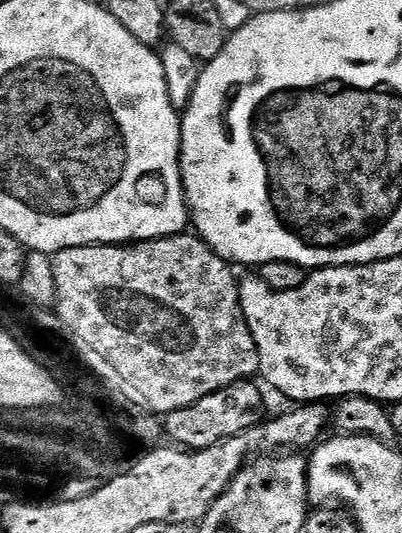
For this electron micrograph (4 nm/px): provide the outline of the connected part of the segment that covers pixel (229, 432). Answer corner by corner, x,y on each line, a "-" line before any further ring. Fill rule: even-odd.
239,381
201,398
192,406
164,416
163,431
175,441
173,443
176,446
189,451
203,450
256,426
257,421
254,417
260,411
262,403
263,397
254,382

